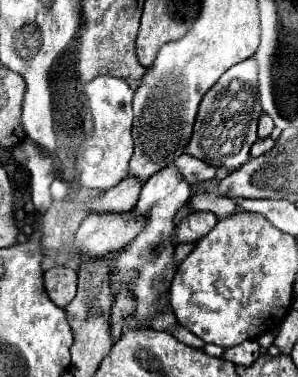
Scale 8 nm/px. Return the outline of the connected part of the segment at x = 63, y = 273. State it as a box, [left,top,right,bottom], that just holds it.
[44,267,76,307]

